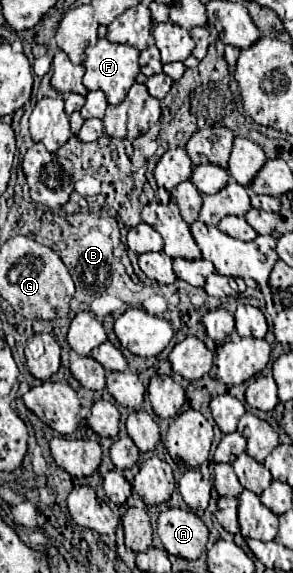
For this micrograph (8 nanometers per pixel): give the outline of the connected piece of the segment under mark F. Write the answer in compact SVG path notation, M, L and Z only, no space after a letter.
M98 39L94 47L88 47L86 51L86 61L84 61L86 73L84 73L84 87L88 91L104 91L108 105L116 105L124 101L124 95L136 81L140 67L138 67L138 51L130 45L120 45L120 43L110 43L108 39Z

